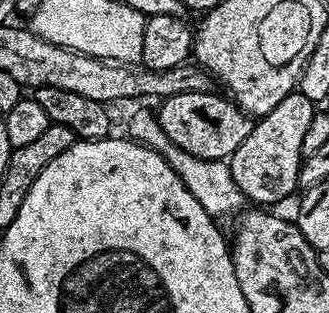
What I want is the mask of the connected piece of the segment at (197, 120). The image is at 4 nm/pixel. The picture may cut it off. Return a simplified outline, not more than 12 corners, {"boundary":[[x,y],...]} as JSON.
{"boundary":[[177,93],[157,116],[173,145],[230,160],[252,116],[223,93]]}

